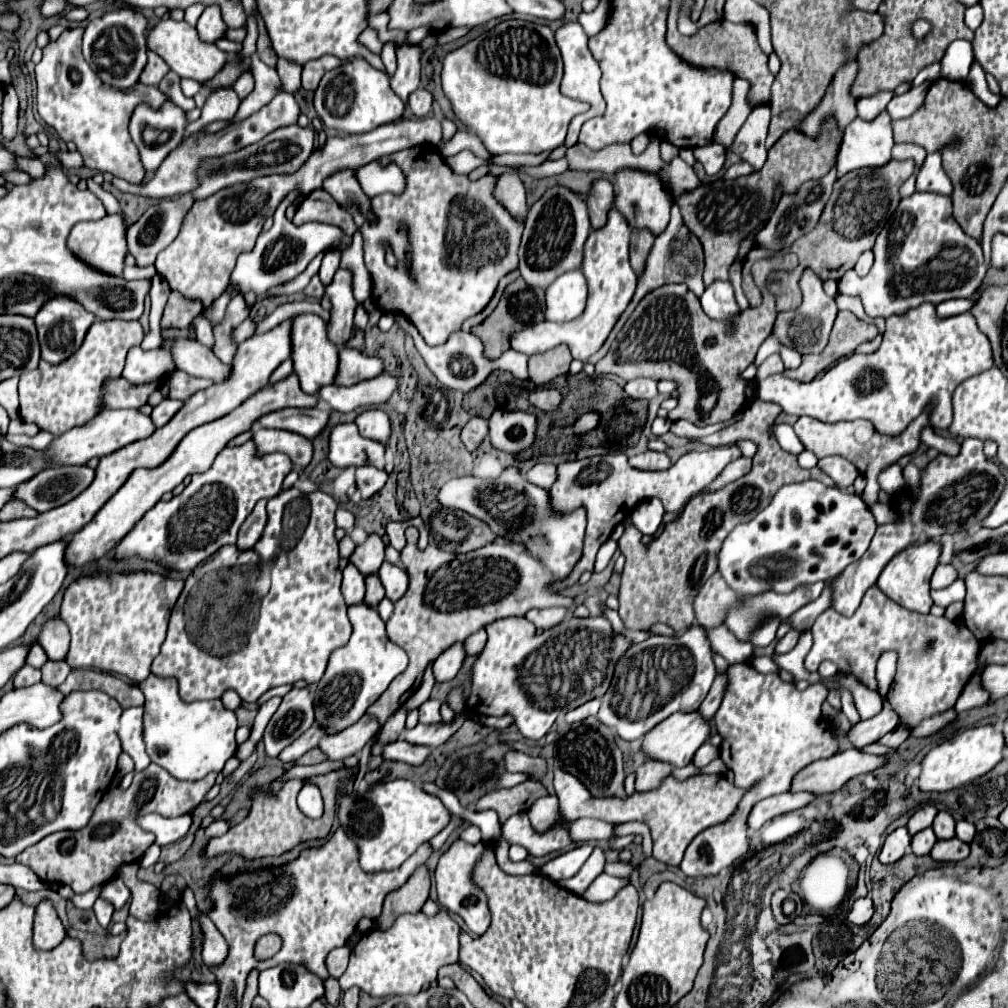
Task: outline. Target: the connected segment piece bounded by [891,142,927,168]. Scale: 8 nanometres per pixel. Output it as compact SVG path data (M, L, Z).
M905 142L905 144L895 144L892 149L892 159L895 160L907 160L907 158L913 158L915 160L915 166L919 168L921 162L925 160L925 150L919 148L917 144L911 144L911 142Z

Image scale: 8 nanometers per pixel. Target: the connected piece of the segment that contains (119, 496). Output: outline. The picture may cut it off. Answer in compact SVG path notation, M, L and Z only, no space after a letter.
M291 374L289 378L259 390L257 394L247 398L239 408L235 408L227 416L207 422L199 428L193 428L179 442L175 452L171 452L167 462L159 464L159 468L137 468L135 472L131 472L131 476L123 482L123 488L119 488L119 492L115 492L115 496L111 496L111 500L107 500L107 504L93 516L93 520L89 524L83 526L83 530L79 530L71 536L71 540L67 544L67 564L83 566L83 564L97 560L103 554L111 552L115 548L115 544L119 540L123 540L123 536L127 536L127 532L143 518L143 514L157 500L161 500L161 496L165 492L171 492L177 484L181 484L185 480L185 476L191 476L195 472L205 472L211 466L211 462L215 460L215 456L225 448L227 440L231 440L239 432L249 430L259 416L269 414L273 410L281 410L281 408L313 408L313 406L317 406L317 396L305 394L299 388L299 378L295 378Z

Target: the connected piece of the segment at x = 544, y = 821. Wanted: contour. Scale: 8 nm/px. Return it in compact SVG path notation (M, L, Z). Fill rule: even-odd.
M547 794L543 798L537 798L529 806L527 814L531 818L533 828L537 828L537 830L543 830L547 826L553 826L555 824L555 818L559 818L557 816L557 798L555 798L555 794Z

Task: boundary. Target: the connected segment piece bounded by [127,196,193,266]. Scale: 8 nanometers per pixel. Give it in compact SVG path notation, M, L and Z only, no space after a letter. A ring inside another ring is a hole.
M191 196L177 200L161 200L151 206L131 228L127 230L127 246L135 256L137 266L151 266L155 256L165 250L177 236L183 216L193 204Z

